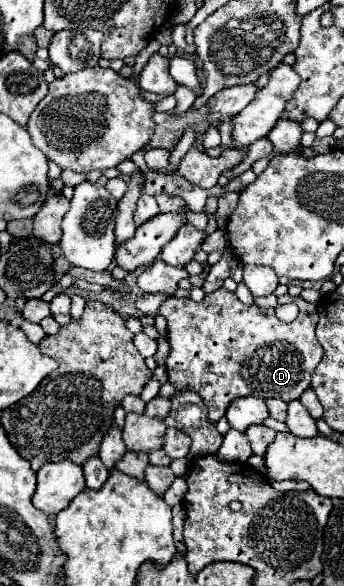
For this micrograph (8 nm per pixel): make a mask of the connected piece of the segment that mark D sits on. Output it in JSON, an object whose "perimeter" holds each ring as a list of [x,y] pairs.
{"perimeter":[[[224,288],[206,294],[202,302],[194,302],[190,298],[166,298],[160,306],[160,314],[168,320],[168,344],[170,354],[166,360],[166,372],[168,382],[176,386],[176,390],[190,390],[196,392],[206,408],[208,408],[208,420],[216,424],[228,404],[234,398],[240,396],[256,396],[256,398],[280,398],[280,400],[300,400],[306,388],[310,388],[310,378],[316,370],[316,366],[322,360],[322,346],[316,342],[314,328],[318,322],[318,312],[314,304],[308,304],[300,296],[282,296],[278,298],[278,304],[294,302],[300,308],[300,314],[294,322],[284,324],[276,318],[274,308],[258,308],[256,304],[246,306],[242,304],[234,292],[228,292]]]}

